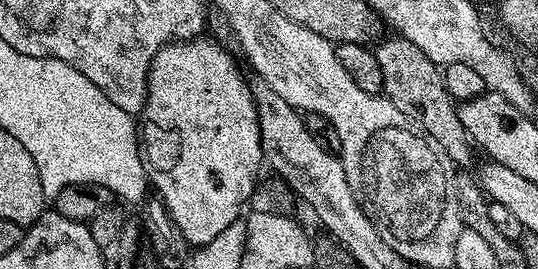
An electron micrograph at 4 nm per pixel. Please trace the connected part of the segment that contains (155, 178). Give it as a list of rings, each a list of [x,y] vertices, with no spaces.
[[[194,37],[168,43],[153,58],[153,64],[149,67],[149,95],[145,98],[145,110],[139,116],[139,146],[141,149],[141,159],[145,163],[145,173],[149,176],[152,190],[157,190],[159,196],[173,219],[174,226],[181,231],[190,248],[198,249],[206,247],[213,241],[219,233],[227,229],[235,220],[242,218],[241,211],[252,200],[253,192],[258,186],[259,178],[257,174],[261,171],[261,163],[266,162],[265,145],[259,129],[257,120],[257,106],[253,100],[253,88],[250,80],[245,80],[243,72],[237,68],[237,63],[233,60],[233,55],[225,47],[220,47],[213,39],[206,37]]]

